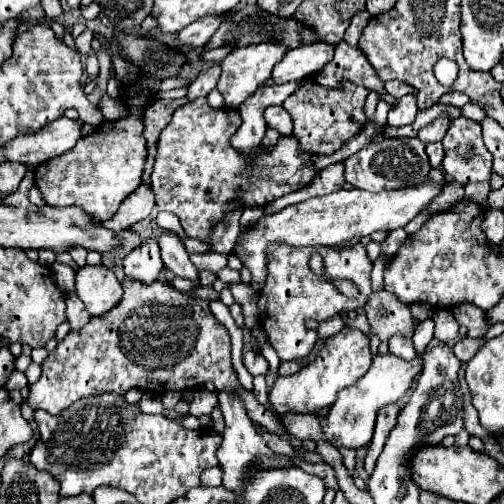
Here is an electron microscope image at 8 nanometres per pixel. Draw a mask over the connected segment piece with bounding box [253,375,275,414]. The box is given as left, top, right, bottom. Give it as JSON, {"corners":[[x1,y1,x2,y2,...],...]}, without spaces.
{"corners":[[259,375,253,378,253,392,257,400,275,414,268,401,268,388,266,385,265,375]]}

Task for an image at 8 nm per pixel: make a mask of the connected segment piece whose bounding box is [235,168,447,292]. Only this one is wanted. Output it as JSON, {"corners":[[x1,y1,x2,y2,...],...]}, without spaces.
{"corners":[[431,168,429,178,423,184,415,184,401,190,389,190,371,194,365,190,339,190,323,198,311,198,295,206,287,206,285,210,263,216,259,224,249,228,245,234,239,236,235,246,239,260,245,268,253,274,253,290,261,290,267,278,267,260,265,260,265,246,271,242,285,242,291,246,353,246,363,236,369,236,375,230,391,232,395,228,403,228,409,224,419,212,423,212,435,196,441,194,443,186,447,184,445,174,441,168]]}

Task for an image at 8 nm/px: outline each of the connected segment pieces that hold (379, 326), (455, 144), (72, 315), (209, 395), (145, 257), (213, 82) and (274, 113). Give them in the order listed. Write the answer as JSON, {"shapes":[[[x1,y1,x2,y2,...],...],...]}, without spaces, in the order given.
{"shapes":[[[387,290,371,292,363,308,371,328,377,332,377,336,383,342,387,342,397,332,409,336,411,328,415,326,409,306,403,304,393,292]],[[459,116,449,124,443,146,443,170,451,180,465,186,471,182,487,182,491,178,493,158,483,144,479,122]],[[75,294,67,296,67,320,71,328,83,328,89,322,89,314,85,312,85,306,79,302]],[[197,388,193,394,193,402,191,402,191,410,189,414,193,416,203,416,203,414,211,414,211,410,217,404,217,396,215,392,207,392,205,388]],[[145,238,141,246,131,250,123,258,123,266,125,266,125,276,137,278,137,280,141,280,145,284,155,282,157,274,163,268,163,260,159,256,157,240,155,238]],[[213,64,211,68,203,70,203,72,193,80,193,84,189,86,187,98,189,98,189,100,195,100,195,98,207,96,207,94,217,86,219,76,221,76,221,66,219,66,219,64]],[[269,106,265,110,265,120,267,120,267,126,275,128,279,134,283,134,283,136,293,134,293,120,283,106]]]}

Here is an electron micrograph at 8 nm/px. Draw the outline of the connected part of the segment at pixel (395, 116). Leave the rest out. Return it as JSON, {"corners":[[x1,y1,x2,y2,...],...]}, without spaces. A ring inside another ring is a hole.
{"corners":[[407,94,399,100,395,100,395,104,391,106,389,110,389,116,387,116,387,126,393,126,393,128,401,128,401,126,407,126,415,120,417,116,417,104,415,104,415,96,413,94]]}

